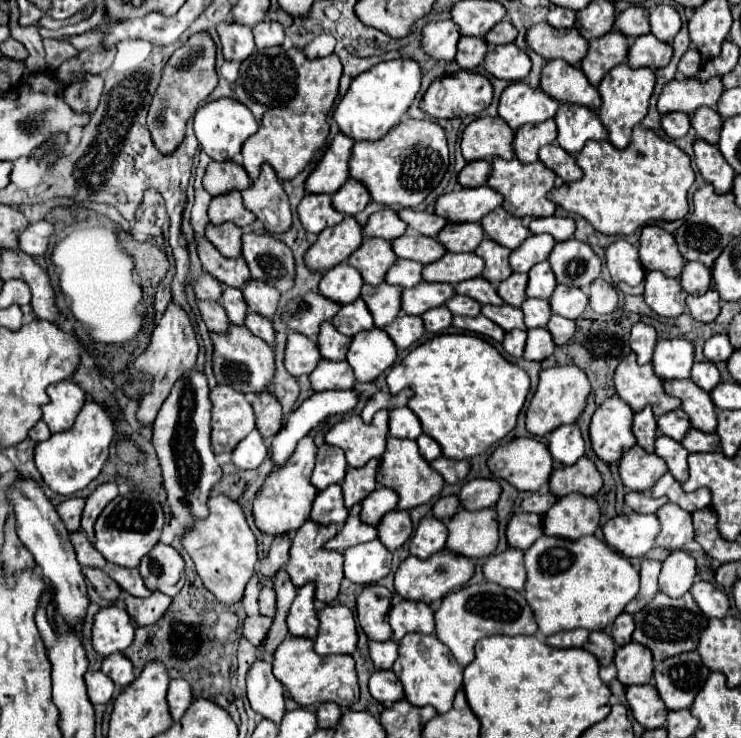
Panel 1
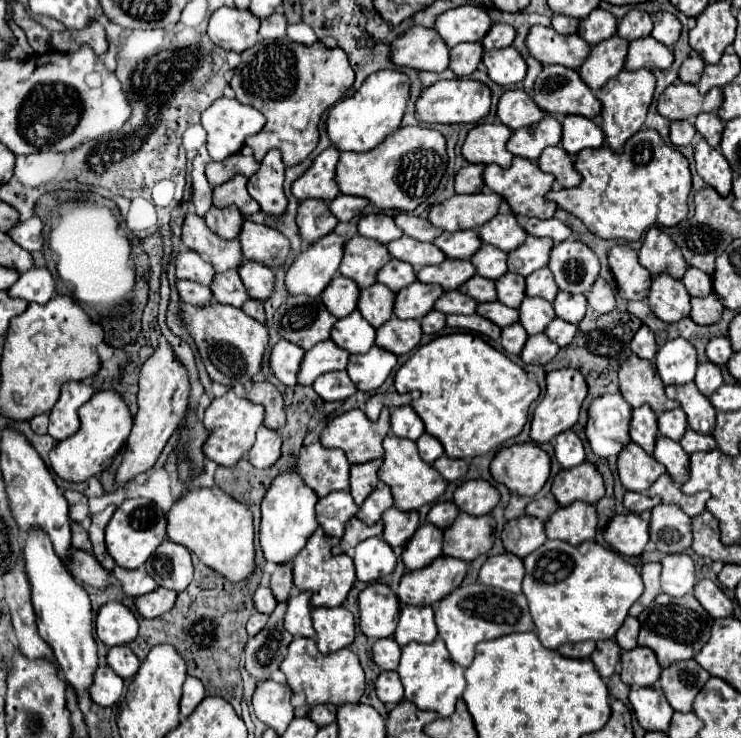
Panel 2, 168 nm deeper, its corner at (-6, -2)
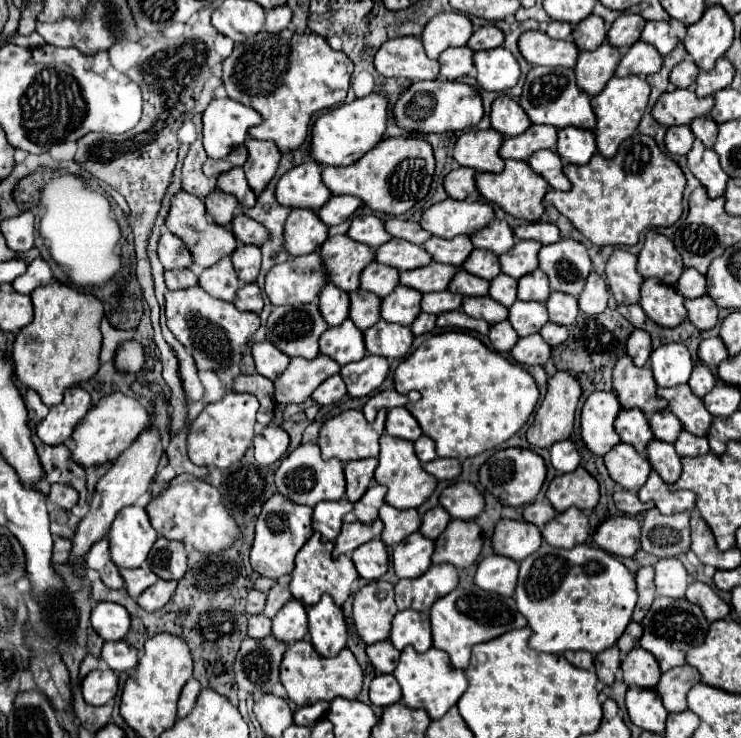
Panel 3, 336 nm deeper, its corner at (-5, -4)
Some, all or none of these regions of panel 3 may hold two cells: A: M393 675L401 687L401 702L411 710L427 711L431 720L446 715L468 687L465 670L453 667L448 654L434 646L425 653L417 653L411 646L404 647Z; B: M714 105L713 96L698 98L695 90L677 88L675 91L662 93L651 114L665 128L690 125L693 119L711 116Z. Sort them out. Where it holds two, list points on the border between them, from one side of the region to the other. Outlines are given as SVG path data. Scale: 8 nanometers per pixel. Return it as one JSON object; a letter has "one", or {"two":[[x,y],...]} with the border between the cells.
{"A":"one","B":"one"}

